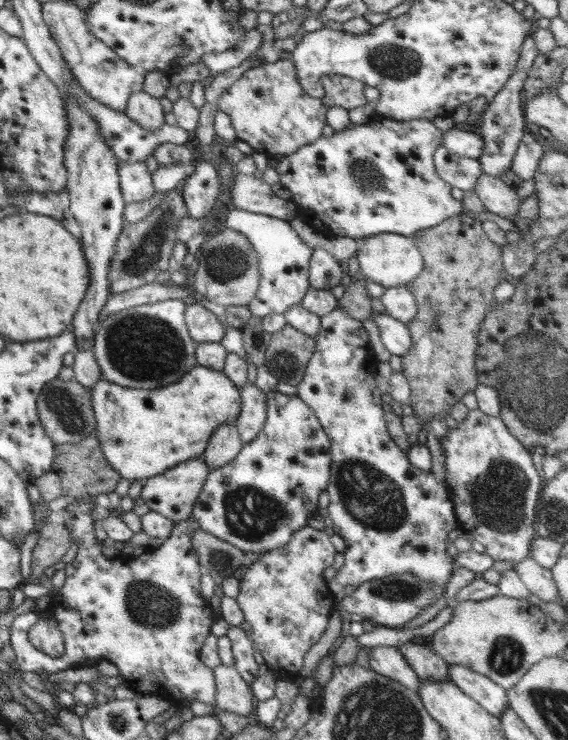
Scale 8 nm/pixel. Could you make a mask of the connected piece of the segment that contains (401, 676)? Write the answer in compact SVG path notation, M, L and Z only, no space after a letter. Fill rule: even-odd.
M375 646L368 655L370 669L417 692L421 679L396 647Z

